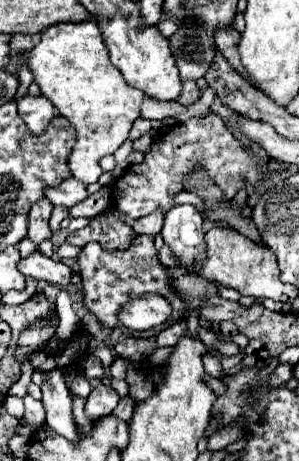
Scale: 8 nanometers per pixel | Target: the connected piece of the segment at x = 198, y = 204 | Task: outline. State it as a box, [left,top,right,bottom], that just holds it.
[174,191,206,214]

